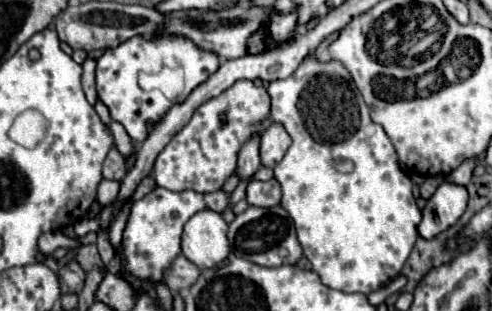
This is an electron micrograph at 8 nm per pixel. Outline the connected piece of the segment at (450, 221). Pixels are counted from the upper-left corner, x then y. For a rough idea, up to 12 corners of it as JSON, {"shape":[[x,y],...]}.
{"shape":[[445,181],[423,209],[419,235],[447,231],[467,207],[467,189]]}

